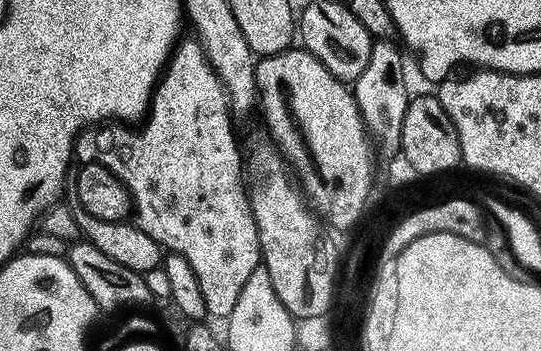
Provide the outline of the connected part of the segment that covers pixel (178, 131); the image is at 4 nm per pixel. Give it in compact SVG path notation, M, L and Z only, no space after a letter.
M194 37L185 39L183 38L175 46L170 61L166 64L158 80L157 87L154 88L150 110L145 116L144 122L138 125L143 125L143 127L138 127L133 131L130 128L133 126L127 125L125 122L110 121L105 125L99 126L97 130L87 129L75 141L74 154L79 164L83 165L93 161L106 166L112 174L118 177L130 194L133 203L133 222L140 229L144 229L144 233L148 233L148 237L152 237L152 241L159 243L167 252L184 257L184 261L188 261L188 265L192 265L192 269L196 272L196 281L200 281L200 293L204 293L207 316L213 317L215 315L220 321L226 321L232 313L232 309L235 308L236 301L239 300L240 291L247 284L248 277L251 277L253 271L262 263L262 246L258 240L256 221L250 208L250 197L244 182L244 151L241 146L238 148L238 139L234 136L234 124L236 123L231 114L230 99L222 88L220 77L214 72L214 67L208 61L202 44Z

